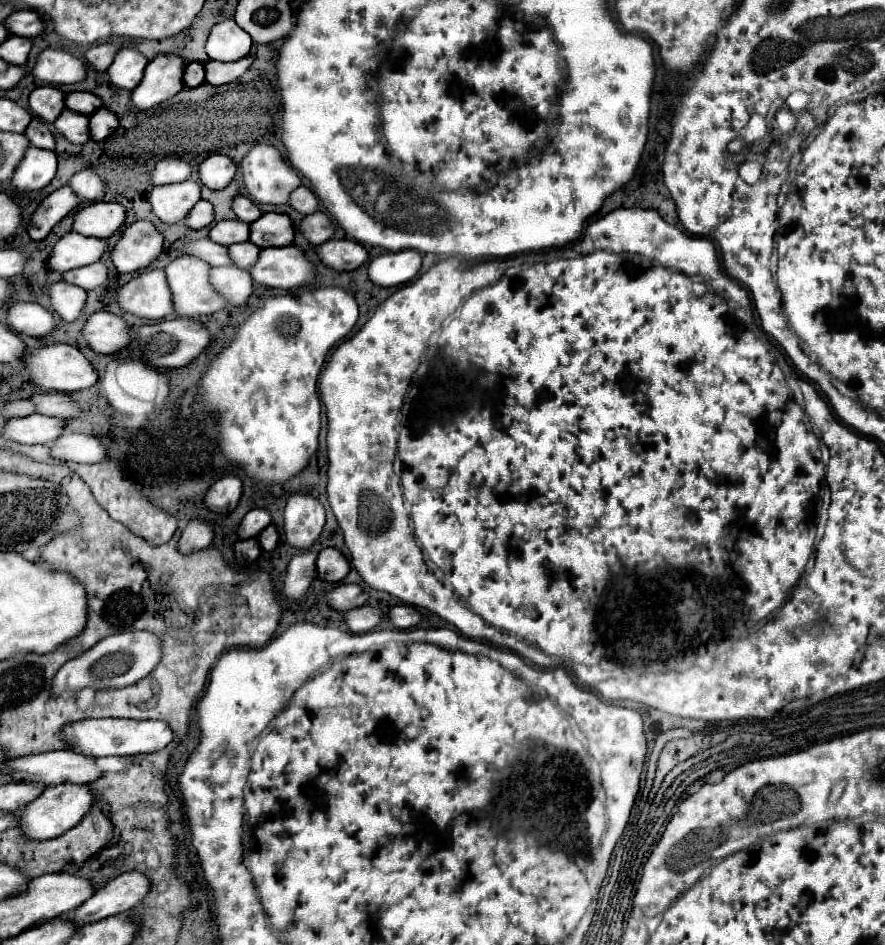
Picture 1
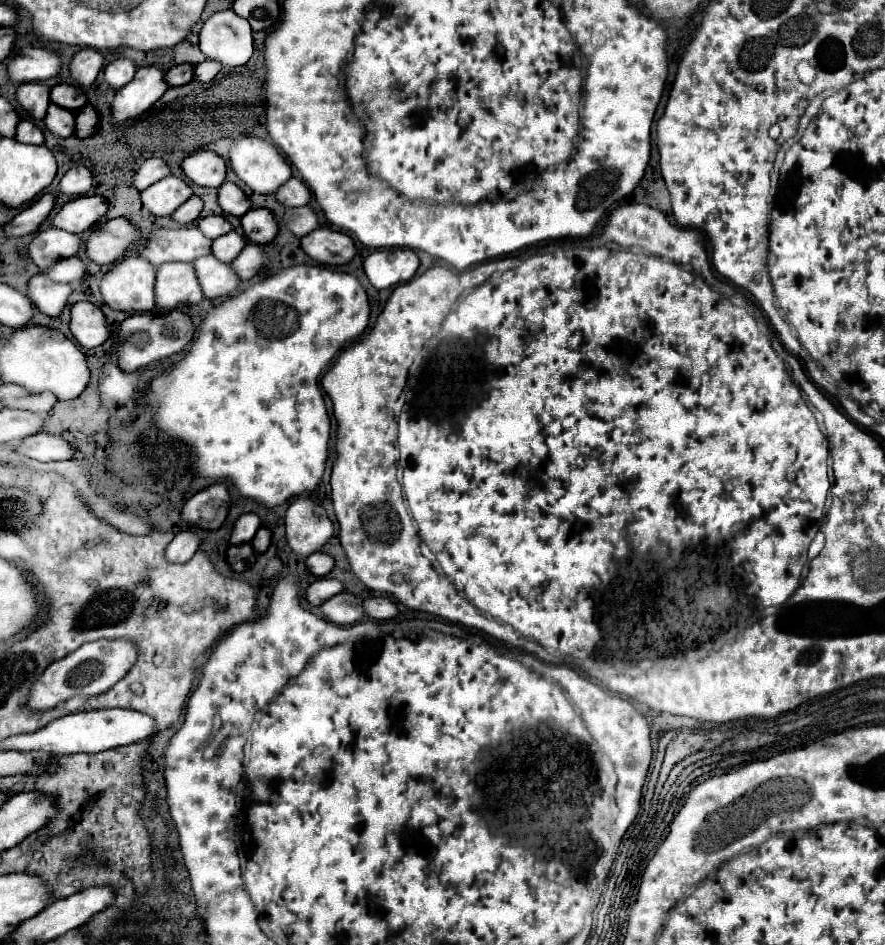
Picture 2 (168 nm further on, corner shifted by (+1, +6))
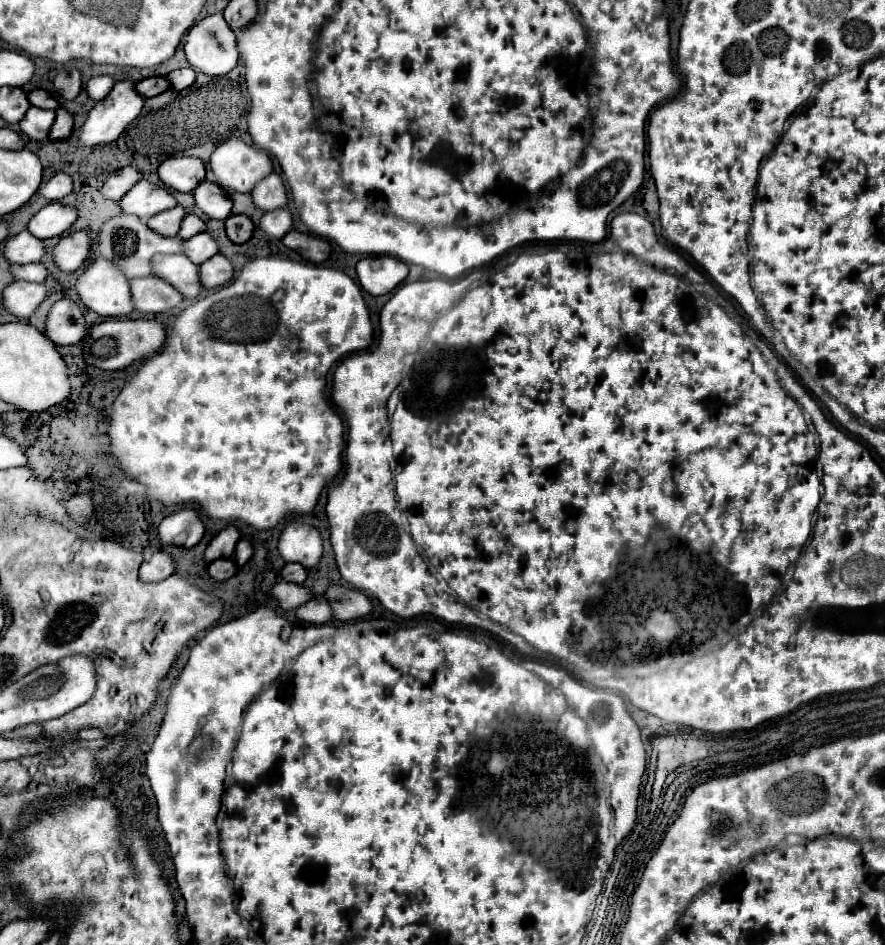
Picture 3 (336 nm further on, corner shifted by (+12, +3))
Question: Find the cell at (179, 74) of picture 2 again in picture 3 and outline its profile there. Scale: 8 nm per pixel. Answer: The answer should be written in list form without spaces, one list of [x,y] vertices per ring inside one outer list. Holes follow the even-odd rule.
[[[148,77],[148,79],[142,79],[136,83],[136,91],[140,95],[144,95],[144,99],[156,97],[156,95],[168,91],[168,81],[166,81],[166,77]]]

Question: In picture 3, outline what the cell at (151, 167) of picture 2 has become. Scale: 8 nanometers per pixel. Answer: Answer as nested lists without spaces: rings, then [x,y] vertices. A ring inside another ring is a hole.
[[[124,167],[124,169],[118,169],[116,173],[112,173],[106,183],[102,185],[100,193],[104,199],[112,199],[112,201],[120,201],[126,191],[136,183],[140,181],[140,173],[134,169],[134,167]]]

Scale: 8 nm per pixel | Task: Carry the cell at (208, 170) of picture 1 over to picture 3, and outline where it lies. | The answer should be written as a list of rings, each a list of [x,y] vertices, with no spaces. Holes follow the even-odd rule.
[[[168,157],[158,165],[160,181],[174,191],[194,191],[204,181],[204,163],[196,157]]]

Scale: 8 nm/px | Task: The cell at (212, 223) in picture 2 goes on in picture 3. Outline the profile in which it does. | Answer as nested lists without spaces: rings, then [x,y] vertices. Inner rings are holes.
[[[186,215],[178,235],[180,235],[180,239],[188,239],[188,237],[200,233],[200,231],[206,231],[206,223],[198,215]]]

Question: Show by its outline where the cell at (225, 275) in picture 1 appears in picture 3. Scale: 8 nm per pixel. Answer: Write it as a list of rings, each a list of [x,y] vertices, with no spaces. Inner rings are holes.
[[[156,255],[152,259],[152,275],[172,283],[186,299],[194,299],[202,293],[198,265],[186,259],[186,255]]]

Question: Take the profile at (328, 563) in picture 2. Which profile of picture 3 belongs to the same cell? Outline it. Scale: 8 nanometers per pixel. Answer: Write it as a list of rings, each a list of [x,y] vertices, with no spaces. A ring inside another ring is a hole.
[[[288,563],[282,569],[282,579],[288,581],[288,583],[302,585],[304,579],[306,579],[306,575],[308,575],[308,571],[304,571],[304,567],[300,567],[300,563]]]

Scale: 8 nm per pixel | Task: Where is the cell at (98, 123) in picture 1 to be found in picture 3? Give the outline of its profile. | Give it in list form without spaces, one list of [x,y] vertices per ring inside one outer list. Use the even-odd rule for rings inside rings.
[[[58,107],[58,109],[56,109],[56,121],[54,121],[54,125],[50,127],[48,139],[52,139],[52,141],[68,139],[70,133],[72,133],[72,127],[74,127],[74,119],[72,119],[72,115],[70,115],[66,109]]]

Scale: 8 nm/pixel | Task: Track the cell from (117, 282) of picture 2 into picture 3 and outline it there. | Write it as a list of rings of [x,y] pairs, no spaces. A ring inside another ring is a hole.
[[[96,259],[86,267],[76,279],[76,293],[88,309],[104,317],[122,317],[134,309],[128,279],[108,259]]]

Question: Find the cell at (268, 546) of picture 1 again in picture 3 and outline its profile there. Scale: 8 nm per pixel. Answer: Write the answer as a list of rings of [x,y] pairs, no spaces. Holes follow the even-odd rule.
[[[240,539],[238,545],[236,545],[236,553],[234,553],[234,561],[236,561],[236,565],[242,567],[250,557],[252,557],[252,545],[250,545],[250,541]]]

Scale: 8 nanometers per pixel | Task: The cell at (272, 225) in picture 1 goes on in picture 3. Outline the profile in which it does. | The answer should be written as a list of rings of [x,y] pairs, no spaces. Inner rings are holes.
[[[230,215],[226,219],[226,235],[232,243],[246,243],[252,237],[254,223],[246,215]]]

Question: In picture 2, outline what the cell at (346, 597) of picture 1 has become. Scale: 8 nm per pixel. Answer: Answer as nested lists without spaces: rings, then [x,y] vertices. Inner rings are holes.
[[[319,578],[307,588],[307,600],[313,606],[321,606],[325,600],[345,592],[345,584],[333,578]]]

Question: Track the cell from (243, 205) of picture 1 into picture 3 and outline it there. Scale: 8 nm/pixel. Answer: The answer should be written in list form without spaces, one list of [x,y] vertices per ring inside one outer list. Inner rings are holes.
[[[200,183],[194,191],[194,201],[198,205],[198,209],[208,215],[210,219],[228,219],[230,217],[230,209],[232,209],[232,199],[230,195],[218,187],[216,183]]]

